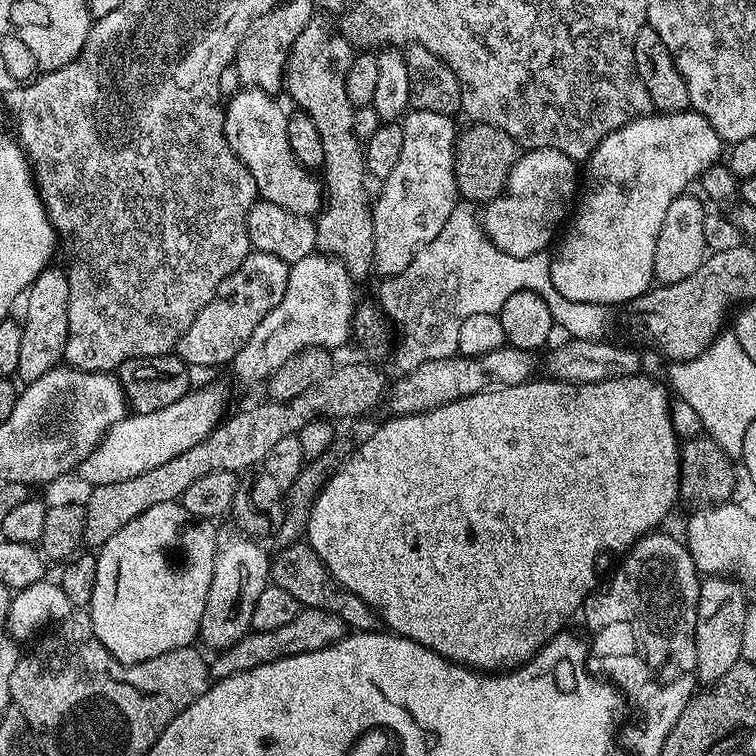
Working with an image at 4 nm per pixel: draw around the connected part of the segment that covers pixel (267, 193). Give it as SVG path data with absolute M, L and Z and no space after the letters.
M241 87L240 91L223 105L224 137L230 150L246 166L254 178L261 200L274 202L282 210L290 210L295 216L315 217L319 213L326 192L321 181L296 160L290 150L288 137L289 113L280 109L279 99L273 98L262 89Z

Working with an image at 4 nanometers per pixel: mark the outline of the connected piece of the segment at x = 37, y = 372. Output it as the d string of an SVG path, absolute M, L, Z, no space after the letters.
M49 266L34 278L28 288L22 315L22 347L18 357L15 379L21 385L32 384L42 374L61 367L68 337L68 307L70 306L70 282L63 267Z

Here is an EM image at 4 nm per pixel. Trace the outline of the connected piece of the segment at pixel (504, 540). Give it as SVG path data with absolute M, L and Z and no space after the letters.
M647 374L631 376L630 378L610 378L606 382L594 382L593 384L565 384L561 380L551 378L533 378L527 384L518 386L506 386L506 390L490 390L482 394L474 394L470 398L462 398L458 402L450 402L446 406L438 406L429 412L419 412L413 416L393 415L392 420L385 424L380 424L361 444L357 443L353 447L352 455L345 460L344 465L331 476L326 482L326 486L318 493L316 500L310 510L310 518L306 529L306 543L313 548L322 558L326 570L334 577L343 588L358 594L362 602L366 602L377 616L380 617L383 627L391 630L397 636L405 636L430 650L434 650L439 656L445 656L447 660L454 660L458 664L463 664L469 668L477 669L481 672L491 672L493 674L510 668L519 668L525 664L534 654L542 650L558 633L565 631L569 627L568 619L572 615L579 613L584 607L584 599L597 591L602 577L613 567L615 558L623 557L628 549L635 546L636 541L648 535L649 532L657 531L660 524L668 516L668 511L675 506L676 500L681 499L680 494L680 445L681 441L676 440L676 428L672 425L672 408L668 405L670 392L663 383L659 384L656 380L651 380Z

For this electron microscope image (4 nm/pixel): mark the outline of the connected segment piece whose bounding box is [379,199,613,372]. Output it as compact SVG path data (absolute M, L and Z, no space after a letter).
M461 199L454 206L446 226L402 270L383 281L380 304L383 315L400 327L400 345L396 348L396 364L404 372L412 372L422 362L458 353L458 326L470 314L499 313L506 306L510 294L522 290L536 292L550 306L555 327L574 340L602 340L612 328L613 309L606 304L574 302L562 298L554 290L550 278L550 260L544 254L532 257L514 257L502 249L484 232L477 205Z

